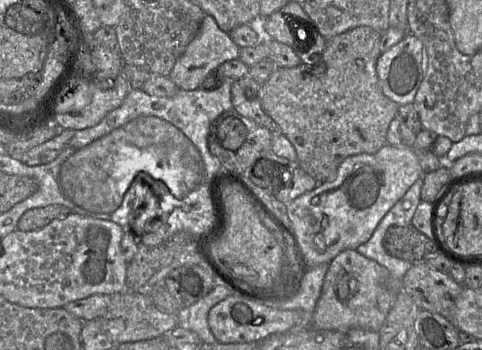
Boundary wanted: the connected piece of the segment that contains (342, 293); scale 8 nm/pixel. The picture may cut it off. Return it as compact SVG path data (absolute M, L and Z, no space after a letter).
M355 249L340 252L328 264L321 294L311 317L311 327L337 331L360 328L378 332L397 296L386 288L389 276L390 272L386 267Z

